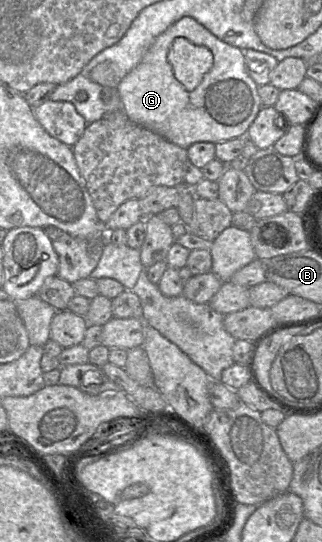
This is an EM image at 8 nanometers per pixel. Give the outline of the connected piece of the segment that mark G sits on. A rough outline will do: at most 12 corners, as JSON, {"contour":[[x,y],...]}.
{"contour":[[192,17],[118,93],[184,149],[245,137],[263,107],[243,51]]}

